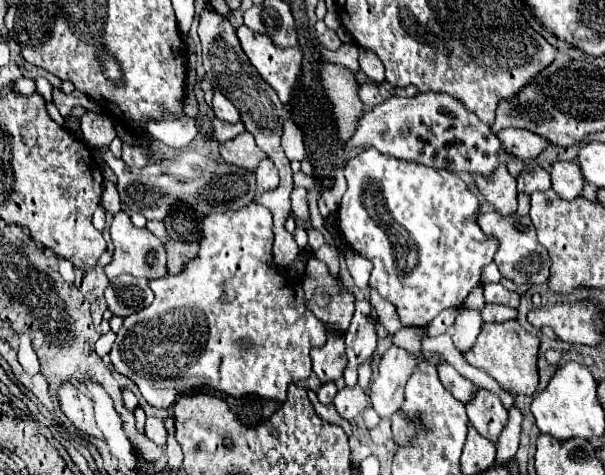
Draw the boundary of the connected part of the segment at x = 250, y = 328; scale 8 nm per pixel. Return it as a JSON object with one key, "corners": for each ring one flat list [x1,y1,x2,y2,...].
{"corners":[[248,204,238,212,224,212,224,214,208,214,202,218,202,228,200,228,200,250,196,254,196,258,184,262,182,272,180,274,166,274,162,278,150,280,148,286,154,292,154,300,150,306,142,308,140,312,124,318,122,328,116,334,116,342,110,350,110,362,114,366,114,370,118,374,124,374,126,378,130,378,138,392,142,394,142,398,158,408,158,410,168,410,178,396,188,394,190,390,196,388,212,388,218,390,222,394,234,396,234,398,242,398,246,394,256,394,262,396,266,400,276,400,276,402,284,402,286,400,286,388,292,382,298,380,306,380,312,374,312,358,310,358,310,350,312,348,320,348,326,342,326,328,322,326,322,322,306,308,306,300,304,300,304,291,302,288,302,278,292,276,290,272,280,270,282,266,274,264,272,258,272,242,274,242,274,234,272,234,272,214,270,210,266,210,260,204]]}

